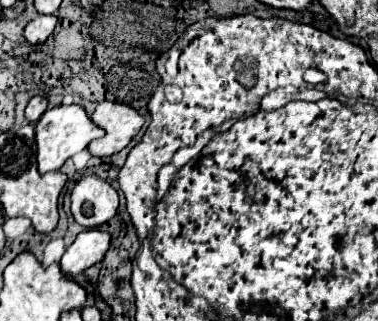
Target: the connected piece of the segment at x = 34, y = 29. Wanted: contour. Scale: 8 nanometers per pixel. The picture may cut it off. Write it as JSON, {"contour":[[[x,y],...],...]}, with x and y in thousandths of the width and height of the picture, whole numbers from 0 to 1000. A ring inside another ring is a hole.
{"contour":[[[98,50],[66,81],[66,118],[77,137],[119,131],[151,75],[151,50]]]}

